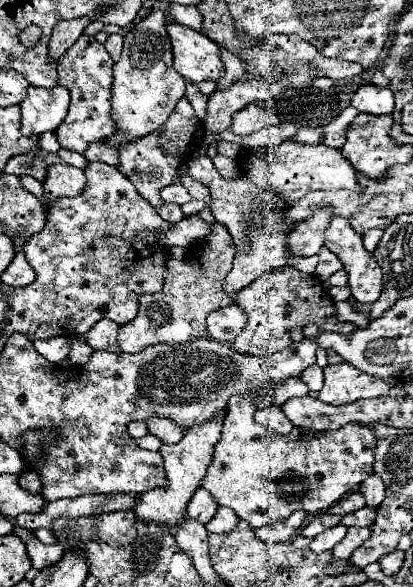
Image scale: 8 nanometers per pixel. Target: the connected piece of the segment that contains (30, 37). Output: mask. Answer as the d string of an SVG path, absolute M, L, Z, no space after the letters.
M28 25L28 27L24 27L20 33L18 33L18 41L20 41L20 45L24 45L26 49L32 49L32 47L36 47L36 43L40 41L40 27L38 25Z

